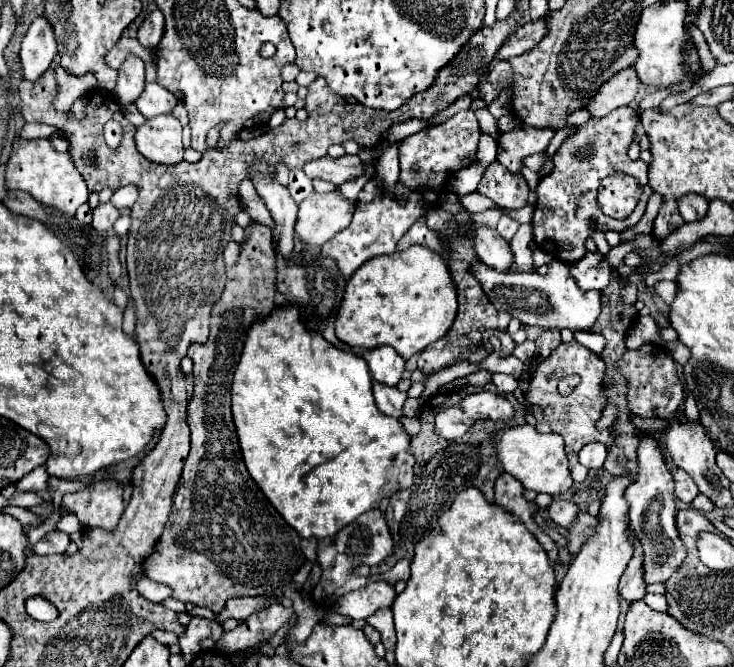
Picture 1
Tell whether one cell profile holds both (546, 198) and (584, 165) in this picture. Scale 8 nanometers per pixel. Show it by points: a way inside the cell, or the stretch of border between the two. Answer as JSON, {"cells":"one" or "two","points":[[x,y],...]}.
{"cells":"one","points":[[560,186],[570,181]]}

